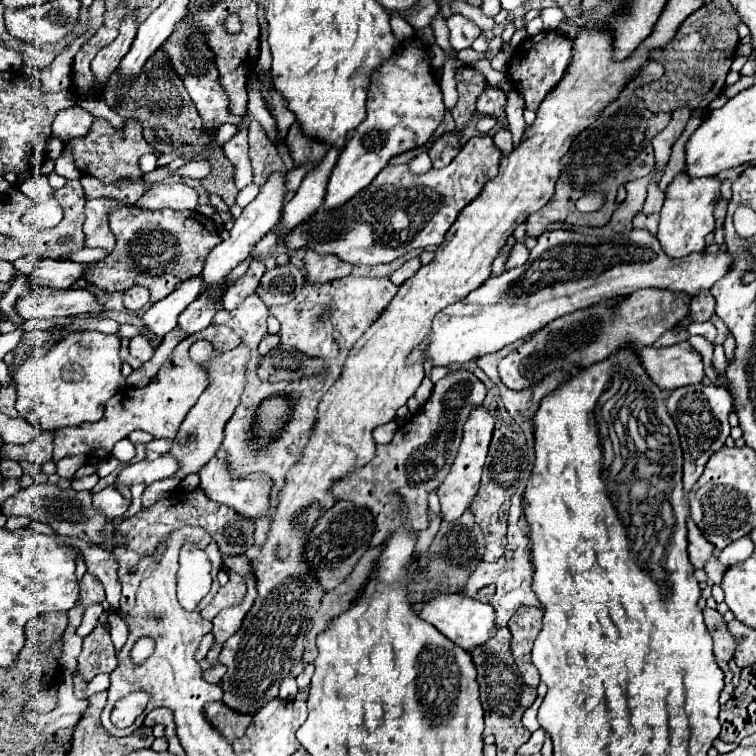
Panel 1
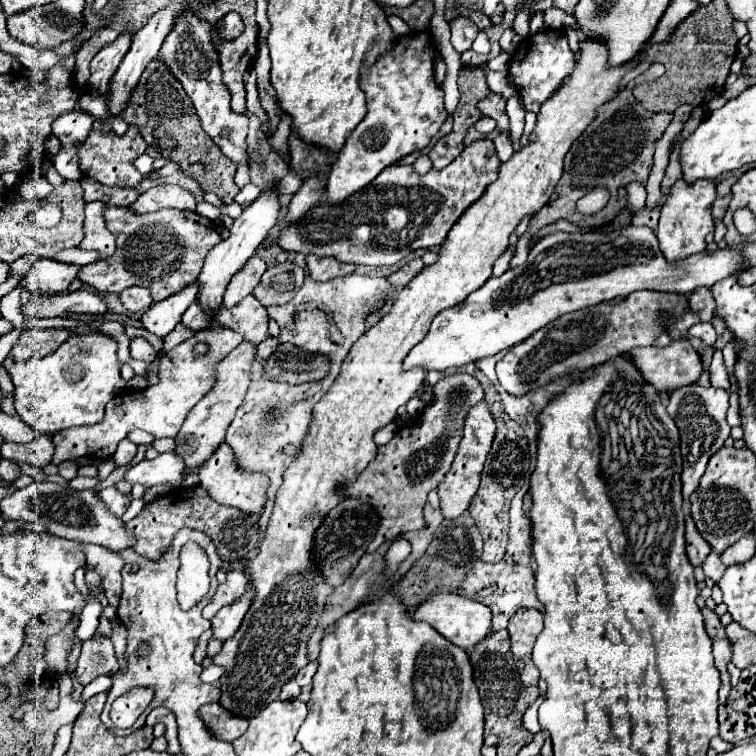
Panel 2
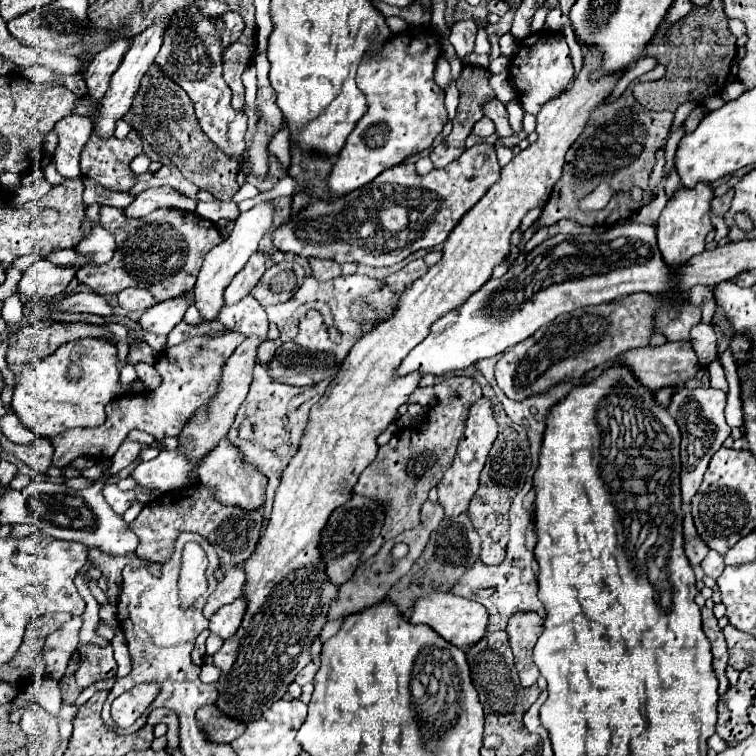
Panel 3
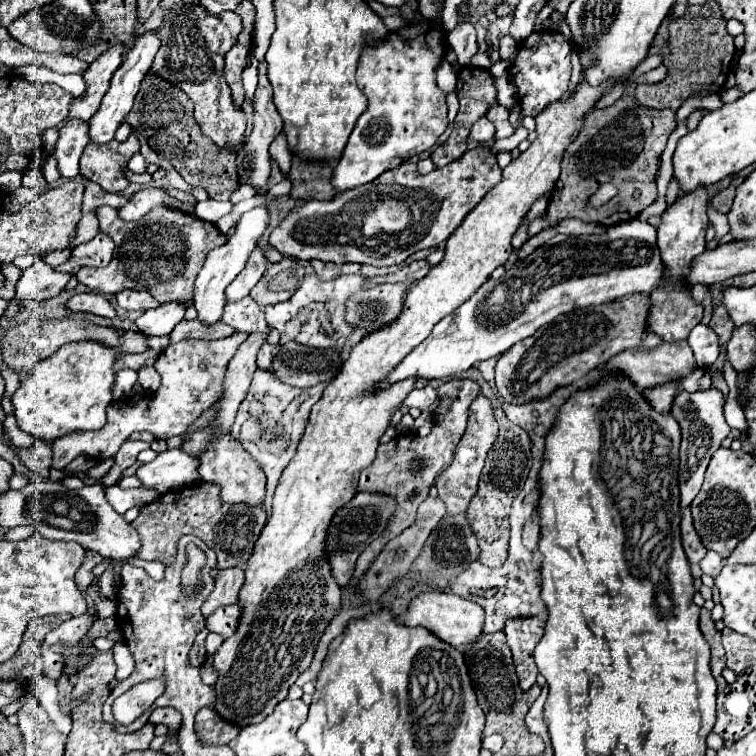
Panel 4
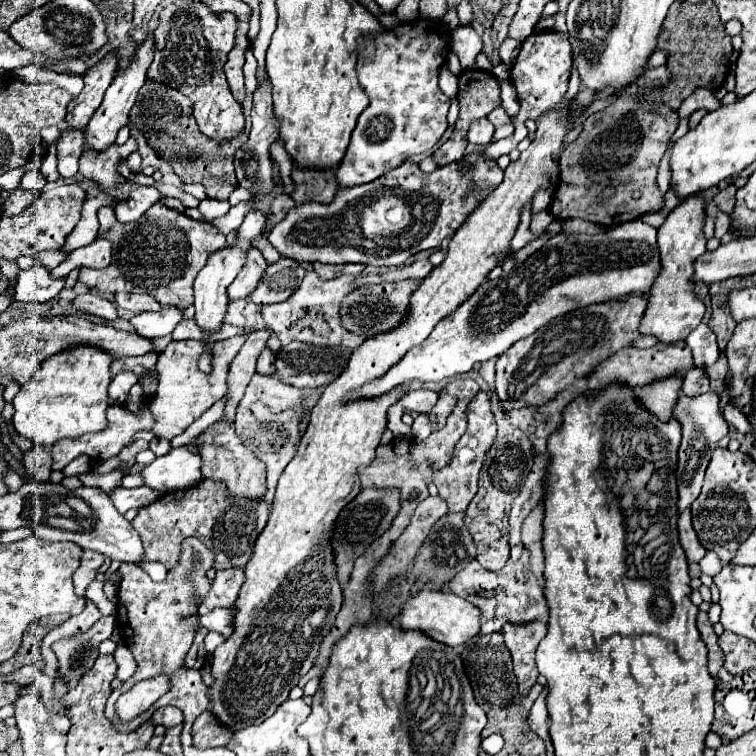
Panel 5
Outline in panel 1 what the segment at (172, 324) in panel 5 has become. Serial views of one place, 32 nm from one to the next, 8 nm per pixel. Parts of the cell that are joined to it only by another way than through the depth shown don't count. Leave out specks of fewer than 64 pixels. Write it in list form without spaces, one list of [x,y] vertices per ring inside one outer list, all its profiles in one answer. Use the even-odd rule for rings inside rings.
[[[194,276],[194,278],[186,278],[186,282],[180,282],[174,292],[170,292],[166,298],[154,302],[146,314],[142,316],[144,324],[160,334],[160,336],[166,336],[174,324],[176,324],[176,318],[178,314],[192,302],[198,298],[198,294],[202,292],[202,276]]]

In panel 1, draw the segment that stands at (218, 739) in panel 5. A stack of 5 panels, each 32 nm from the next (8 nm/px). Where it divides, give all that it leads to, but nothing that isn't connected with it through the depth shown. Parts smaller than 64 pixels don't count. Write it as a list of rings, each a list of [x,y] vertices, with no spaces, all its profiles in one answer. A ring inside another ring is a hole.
[[[210,702],[204,706],[206,718],[226,736],[226,740],[232,744],[234,740],[242,738],[242,734],[248,730],[252,716],[250,714],[238,714],[236,710],[230,710],[224,702]]]

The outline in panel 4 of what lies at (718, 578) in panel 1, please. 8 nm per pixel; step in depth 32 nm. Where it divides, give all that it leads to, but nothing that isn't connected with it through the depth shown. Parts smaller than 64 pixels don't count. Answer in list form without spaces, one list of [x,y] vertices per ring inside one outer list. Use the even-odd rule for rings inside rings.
[[[708,552],[708,554],[704,556],[704,560],[700,562],[700,566],[702,566],[702,572],[704,572],[704,574],[716,578],[716,574],[724,568],[724,560],[722,560],[718,554]]]

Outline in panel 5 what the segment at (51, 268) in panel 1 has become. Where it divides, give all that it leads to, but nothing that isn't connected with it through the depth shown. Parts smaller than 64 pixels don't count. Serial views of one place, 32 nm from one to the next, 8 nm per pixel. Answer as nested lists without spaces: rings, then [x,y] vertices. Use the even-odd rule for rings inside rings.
[[[34,264],[30,270],[22,270],[18,274],[16,280],[16,294],[14,300],[18,296],[18,300],[22,302],[48,302],[54,296],[58,296],[58,292],[64,288],[66,276],[52,276],[52,272],[42,266],[42,264]]]

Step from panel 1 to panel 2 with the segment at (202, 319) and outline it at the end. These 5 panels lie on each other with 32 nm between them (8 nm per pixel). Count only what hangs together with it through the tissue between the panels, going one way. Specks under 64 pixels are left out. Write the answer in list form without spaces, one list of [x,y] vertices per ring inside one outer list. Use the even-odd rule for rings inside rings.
[[[192,302],[192,304],[188,306],[188,310],[182,314],[182,320],[180,320],[180,322],[182,322],[186,328],[198,332],[198,330],[206,328],[212,320],[210,320],[210,314],[206,314],[206,310],[202,310],[196,302]]]

